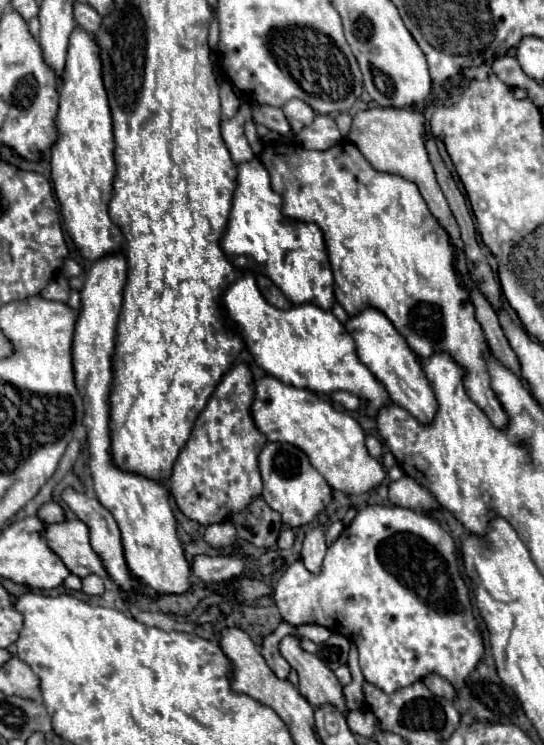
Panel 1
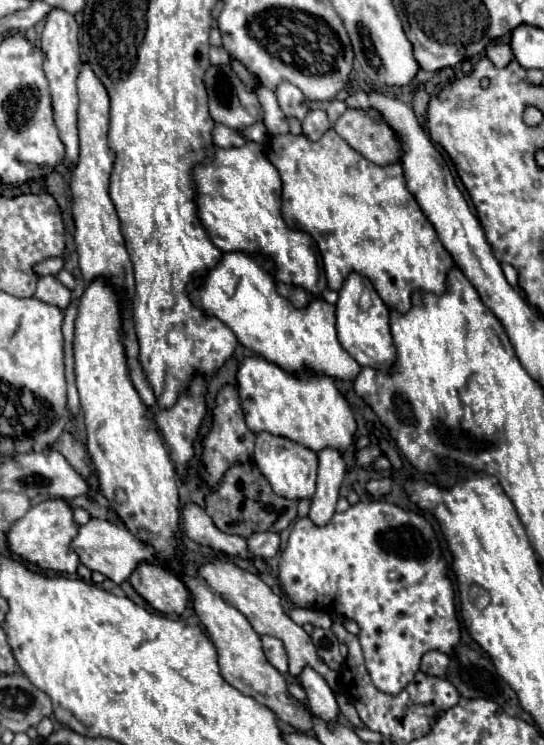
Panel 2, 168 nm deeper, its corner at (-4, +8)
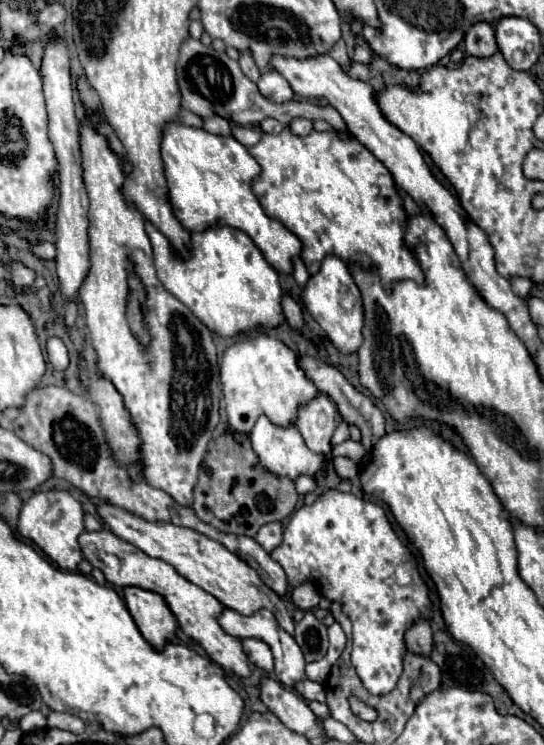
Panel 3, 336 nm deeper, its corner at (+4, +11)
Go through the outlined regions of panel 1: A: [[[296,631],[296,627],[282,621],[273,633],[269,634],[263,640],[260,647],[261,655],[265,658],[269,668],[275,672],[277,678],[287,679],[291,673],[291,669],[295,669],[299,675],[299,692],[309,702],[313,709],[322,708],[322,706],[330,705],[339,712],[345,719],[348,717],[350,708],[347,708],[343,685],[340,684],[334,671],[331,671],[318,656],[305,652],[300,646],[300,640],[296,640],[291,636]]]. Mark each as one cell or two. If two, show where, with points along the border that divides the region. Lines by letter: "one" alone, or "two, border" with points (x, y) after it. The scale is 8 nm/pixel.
A: two, border (289, 635), (278, 644), (278, 647), (280, 654), (292, 668)

